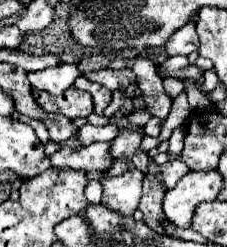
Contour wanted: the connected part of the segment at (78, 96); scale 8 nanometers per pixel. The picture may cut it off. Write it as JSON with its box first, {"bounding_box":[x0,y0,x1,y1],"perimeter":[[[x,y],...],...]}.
{"bounding_box":[34,87,94,119],"perimeter":[[[74,87],[66,89],[62,95],[38,95],[38,91],[34,91],[34,99],[40,103],[40,107],[48,113],[62,113],[70,119],[76,117],[88,117],[94,107],[92,107],[92,95],[84,93],[84,91],[76,91]]]}

